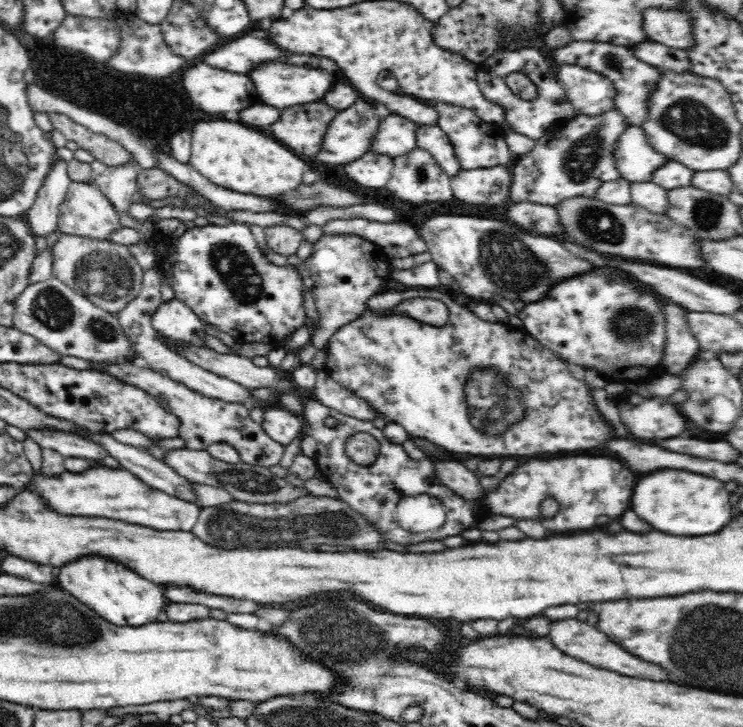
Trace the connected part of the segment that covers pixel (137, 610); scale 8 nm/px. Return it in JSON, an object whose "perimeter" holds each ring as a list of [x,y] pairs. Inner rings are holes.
{"perimeter":[[[84,556],[68,562],[60,568],[58,584],[94,612],[98,612],[102,618],[118,626],[144,626],[148,622],[156,622],[158,614],[165,610],[168,603],[163,587],[122,566],[116,560],[102,556]]]}

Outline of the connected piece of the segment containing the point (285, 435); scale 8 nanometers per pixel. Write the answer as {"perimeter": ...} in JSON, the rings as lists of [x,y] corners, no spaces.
{"perimeter":[[[272,405],[264,411],[262,428],[275,442],[289,445],[304,432],[305,422],[298,415],[283,407]]]}

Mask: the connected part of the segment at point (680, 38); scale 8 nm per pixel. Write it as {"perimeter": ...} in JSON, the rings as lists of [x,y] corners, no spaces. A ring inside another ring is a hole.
{"perimeter":[[[647,9],[644,14],[646,38],[664,46],[688,49],[694,46],[693,21],[685,12]]]}

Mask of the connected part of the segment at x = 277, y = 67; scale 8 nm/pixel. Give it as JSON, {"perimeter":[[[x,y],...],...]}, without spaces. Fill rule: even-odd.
{"perimeter":[[[282,62],[260,64],[250,72],[250,78],[260,92],[262,102],[276,106],[276,108],[288,108],[294,104],[316,102],[323,98],[337,82],[326,70],[316,70],[316,68],[308,68],[308,66],[290,66],[290,64],[282,64]]]}

